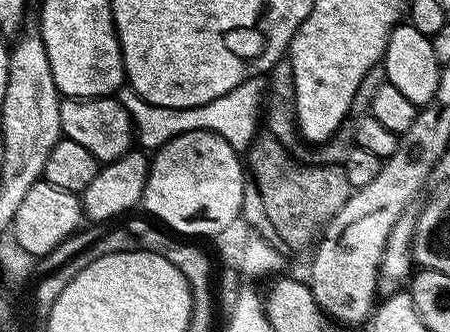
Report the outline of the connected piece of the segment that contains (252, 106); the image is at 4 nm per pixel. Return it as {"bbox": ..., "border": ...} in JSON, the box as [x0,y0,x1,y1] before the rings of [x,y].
{"bbox":[116,77,264,152],"border":[[[261,77],[249,78],[244,84],[232,88],[232,92],[224,92],[216,100],[208,100],[208,104],[200,104],[196,108],[160,108],[156,104],[148,104],[129,86],[123,85],[116,95],[118,102],[130,113],[134,122],[136,142],[143,151],[153,152],[168,144],[178,134],[193,130],[207,130],[220,135],[232,148],[246,152],[260,129],[260,119],[264,114],[264,82]]]}

